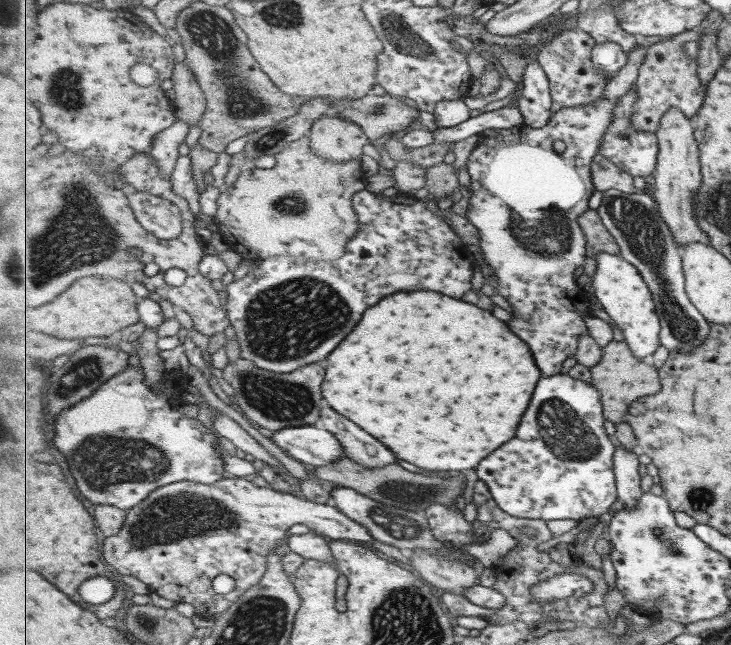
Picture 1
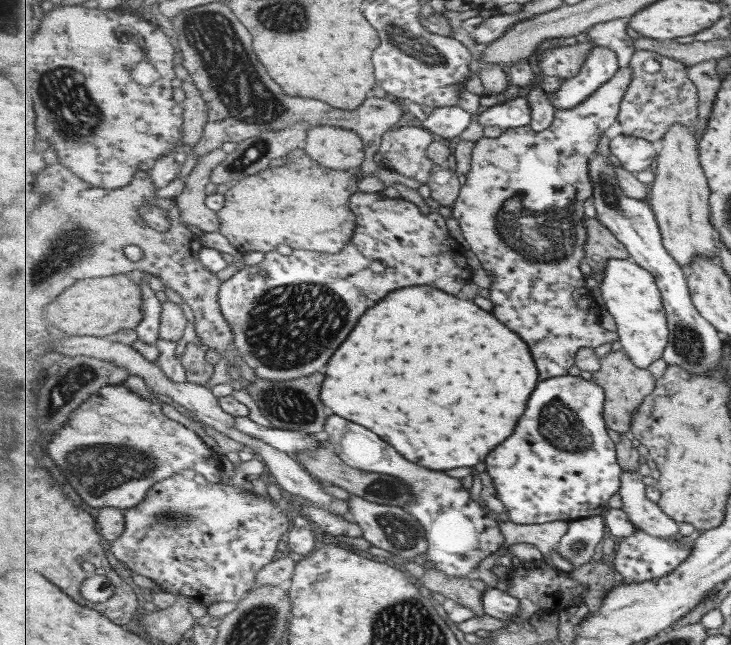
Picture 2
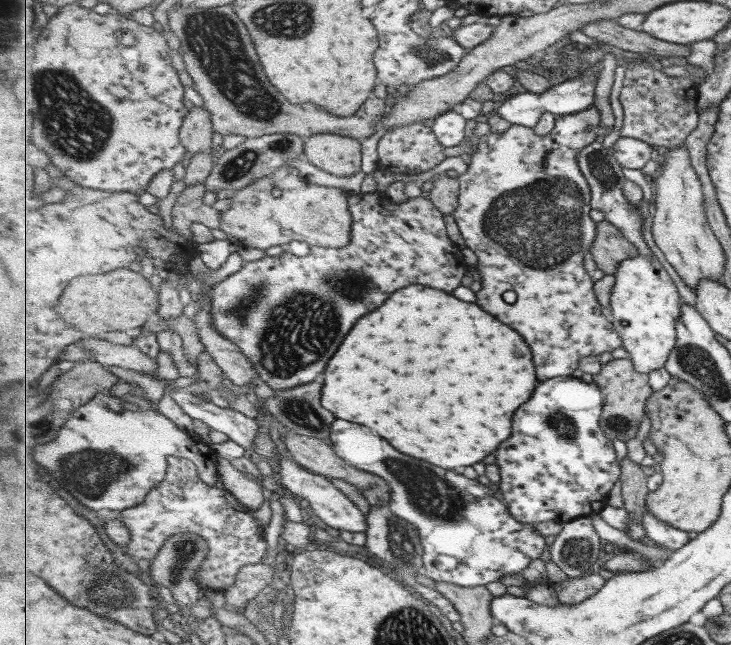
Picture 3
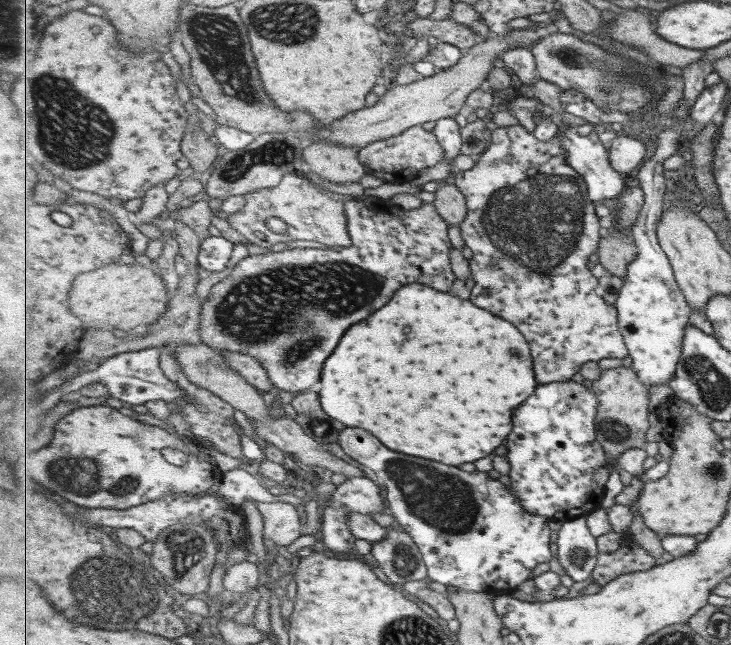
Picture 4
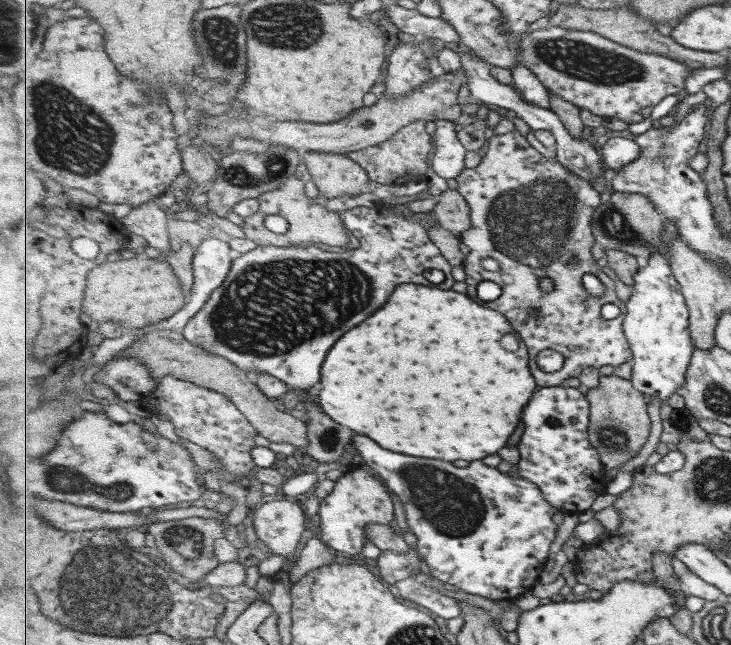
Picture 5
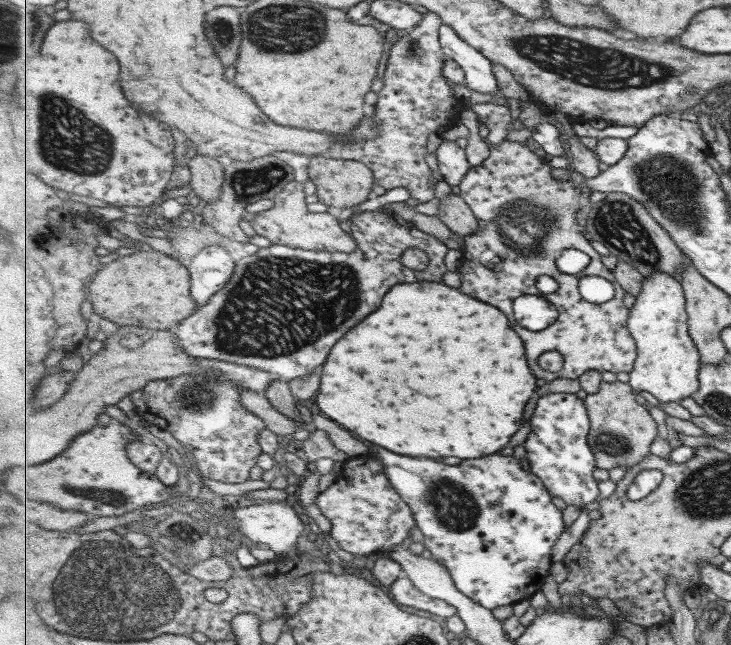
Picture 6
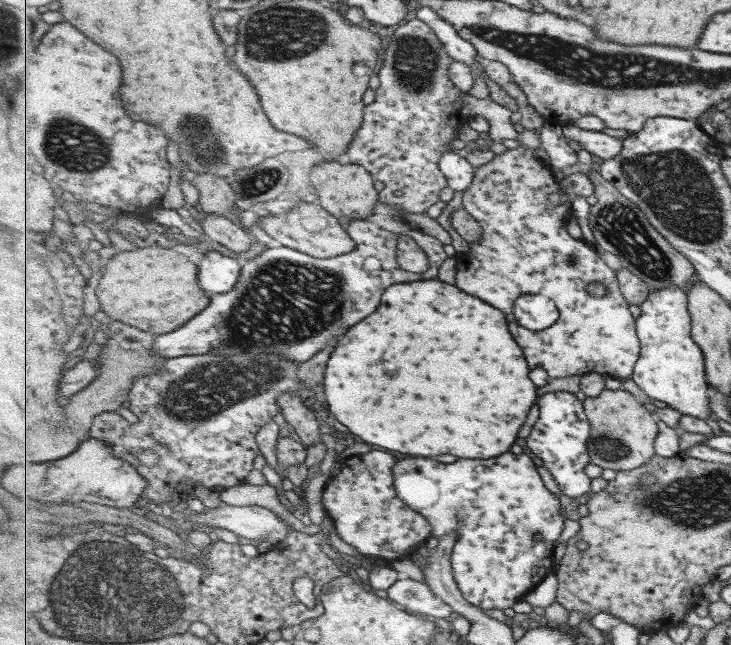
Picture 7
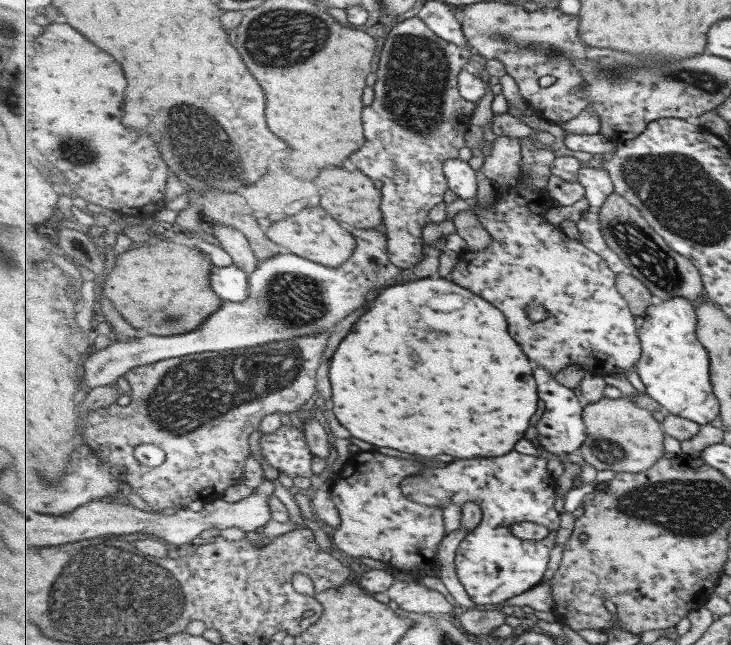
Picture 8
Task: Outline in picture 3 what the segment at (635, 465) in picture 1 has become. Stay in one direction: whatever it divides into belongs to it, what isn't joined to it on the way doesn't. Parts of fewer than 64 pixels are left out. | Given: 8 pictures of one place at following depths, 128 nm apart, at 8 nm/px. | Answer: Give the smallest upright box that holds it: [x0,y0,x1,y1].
[643,510,691,551]

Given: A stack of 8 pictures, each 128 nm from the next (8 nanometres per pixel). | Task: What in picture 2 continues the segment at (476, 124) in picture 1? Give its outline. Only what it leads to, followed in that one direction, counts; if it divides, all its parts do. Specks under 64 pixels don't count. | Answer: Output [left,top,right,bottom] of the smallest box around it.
[475,94,531,129]

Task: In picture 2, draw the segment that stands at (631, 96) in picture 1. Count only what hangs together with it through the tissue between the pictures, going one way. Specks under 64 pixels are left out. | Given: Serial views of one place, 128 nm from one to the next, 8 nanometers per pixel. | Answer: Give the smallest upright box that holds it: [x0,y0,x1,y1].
[610,131,659,173]

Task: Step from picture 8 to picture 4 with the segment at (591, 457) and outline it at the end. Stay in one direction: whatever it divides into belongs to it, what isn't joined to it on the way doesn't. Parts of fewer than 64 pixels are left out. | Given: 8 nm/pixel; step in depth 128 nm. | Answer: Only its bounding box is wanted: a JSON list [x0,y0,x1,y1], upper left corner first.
[592,366,649,464]

